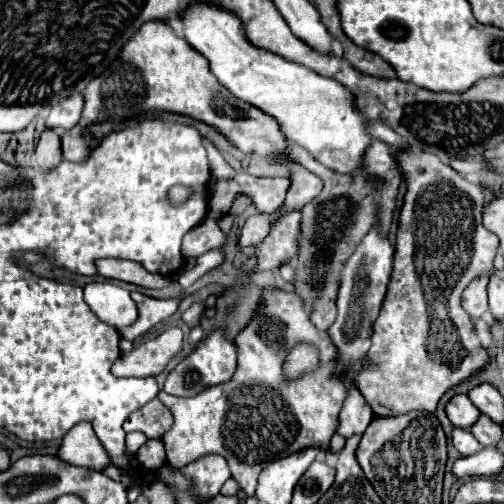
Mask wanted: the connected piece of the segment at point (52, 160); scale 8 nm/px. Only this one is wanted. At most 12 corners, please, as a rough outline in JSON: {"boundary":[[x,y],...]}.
{"boundary":[[54,130],[40,134],[38,168],[62,162],[60,136]]}

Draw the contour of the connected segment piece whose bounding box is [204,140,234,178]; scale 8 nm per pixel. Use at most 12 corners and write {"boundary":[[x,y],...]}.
{"boundary":[[208,140],[204,148],[208,152],[212,176],[232,176],[234,168],[228,166],[220,150]]}

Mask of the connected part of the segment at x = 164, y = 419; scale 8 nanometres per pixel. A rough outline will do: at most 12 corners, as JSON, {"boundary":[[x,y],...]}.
{"boundary":[[154,398],[124,422],[124,432],[160,438],[172,412]]}

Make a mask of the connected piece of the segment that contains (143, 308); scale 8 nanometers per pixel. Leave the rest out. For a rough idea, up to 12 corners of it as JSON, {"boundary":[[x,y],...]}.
{"boundary":[[132,292],[140,316],[120,330],[134,341],[160,320],[172,316],[180,300],[156,300]]}

